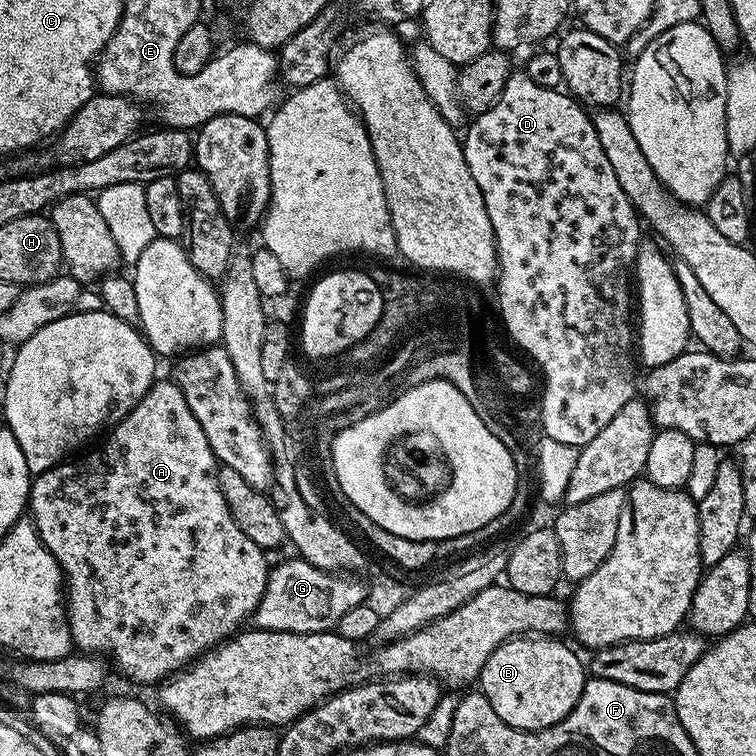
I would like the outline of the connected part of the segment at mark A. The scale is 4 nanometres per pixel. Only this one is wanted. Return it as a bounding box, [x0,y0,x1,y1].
[28,378,270,686]

